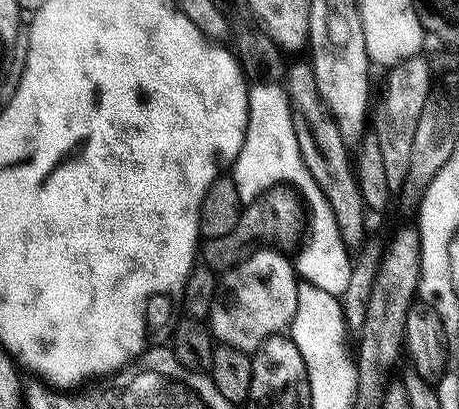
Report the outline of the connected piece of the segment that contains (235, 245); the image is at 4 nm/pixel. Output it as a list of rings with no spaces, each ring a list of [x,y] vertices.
[[[280,186],[263,193],[253,203],[246,205],[239,213],[237,226],[233,226],[233,230],[229,230],[229,234],[207,240],[201,248],[201,260],[212,272],[222,274],[234,268],[239,261],[247,259],[252,249],[258,245],[255,244],[258,240],[263,243],[260,245],[287,250],[287,247],[298,238],[302,228],[304,231],[305,212],[301,207],[300,197],[294,191]]]

